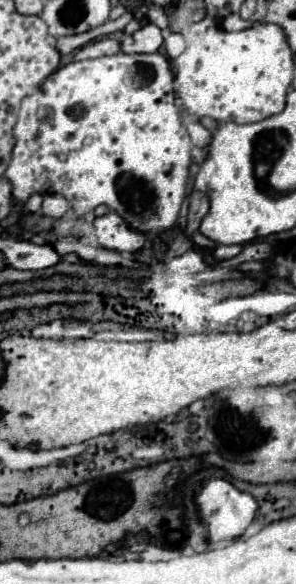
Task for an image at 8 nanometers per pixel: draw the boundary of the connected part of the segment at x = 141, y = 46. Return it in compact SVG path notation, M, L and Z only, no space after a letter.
M153 23L143 25L139 31L125 35L121 41L121 51L123 53L155 53L163 45L163 35L161 29Z

